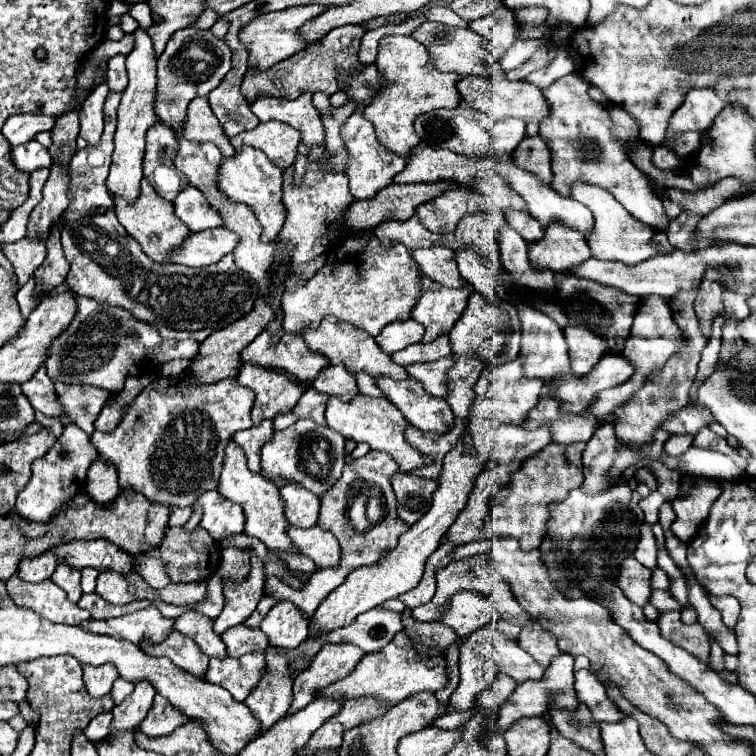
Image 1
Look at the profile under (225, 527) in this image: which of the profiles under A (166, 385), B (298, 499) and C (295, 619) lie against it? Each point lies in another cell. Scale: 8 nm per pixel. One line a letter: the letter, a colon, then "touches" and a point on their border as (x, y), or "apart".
A: touches (203, 493)
B: apart
C: apart

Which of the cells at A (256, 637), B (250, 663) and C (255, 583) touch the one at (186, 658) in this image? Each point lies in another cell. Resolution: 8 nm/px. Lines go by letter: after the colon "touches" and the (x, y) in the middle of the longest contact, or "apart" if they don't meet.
A: apart
B: touches (207, 668)
C: apart

